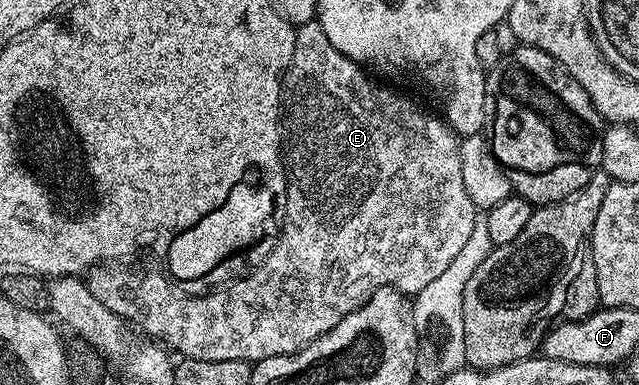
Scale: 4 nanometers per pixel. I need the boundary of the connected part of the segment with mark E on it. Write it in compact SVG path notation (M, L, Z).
M316 21L302 23L296 28L295 53L291 53L291 61L283 76L283 119L287 124L287 154L283 162L286 166L285 197L283 200L283 230L277 237L277 243L267 253L260 267L253 268L248 275L240 276L208 293L182 293L176 291L170 280L157 271L128 271L125 265L102 263L89 268L87 282L95 301L100 301L104 307L111 309L120 319L132 325L142 336L148 337L158 344L164 345L170 352L195 361L239 361L245 360L252 365L259 359L290 355L318 339L323 333L335 329L347 313L361 307L369 299L370 293L380 287L394 287L404 295L416 297L451 261L455 261L459 249L471 237L471 229L479 218L478 208L473 206L471 197L467 197L467 189L463 185L463 168L459 166L459 149L461 139L444 118L436 114L428 115L420 111L411 100L389 87L380 87L373 79L364 75L362 64L353 63L331 41L327 41L327 33Z

